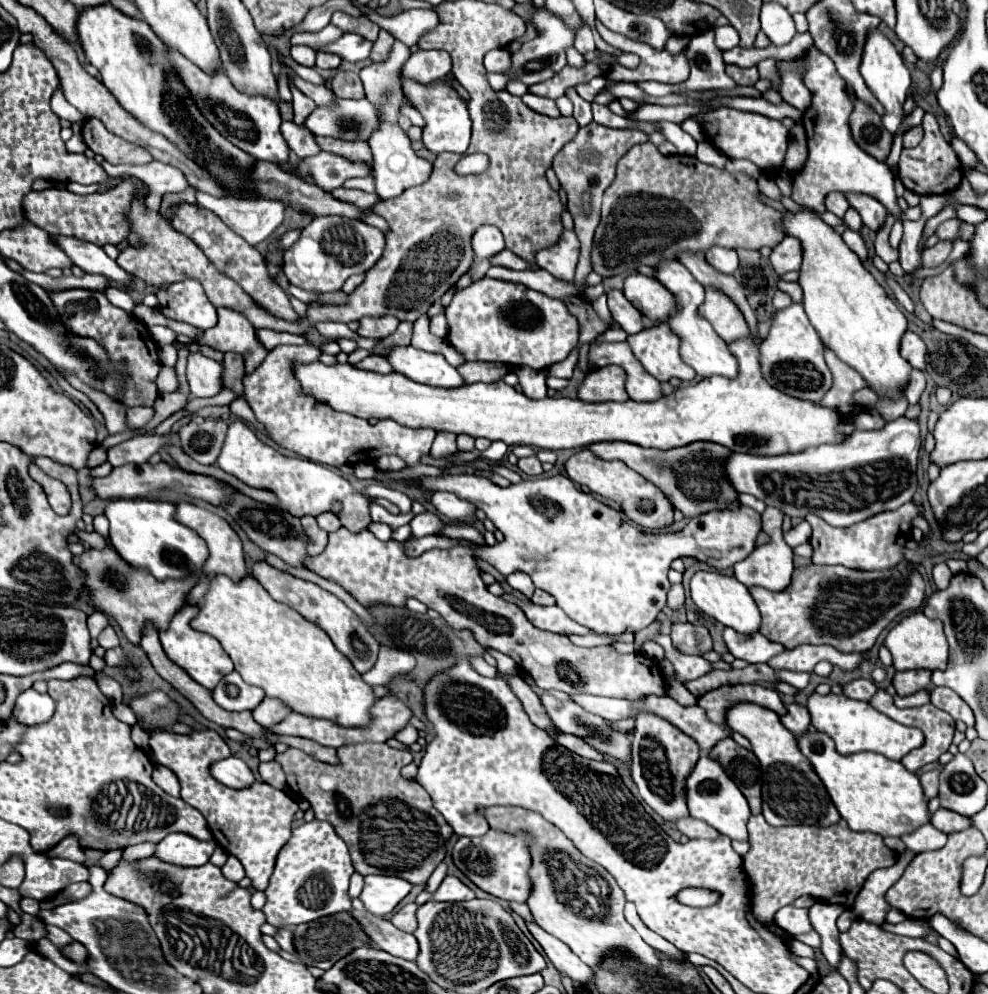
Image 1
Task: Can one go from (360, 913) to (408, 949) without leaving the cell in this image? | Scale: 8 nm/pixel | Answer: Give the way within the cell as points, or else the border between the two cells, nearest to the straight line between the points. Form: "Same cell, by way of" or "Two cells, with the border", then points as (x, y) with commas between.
Same cell, by way of (389, 945)

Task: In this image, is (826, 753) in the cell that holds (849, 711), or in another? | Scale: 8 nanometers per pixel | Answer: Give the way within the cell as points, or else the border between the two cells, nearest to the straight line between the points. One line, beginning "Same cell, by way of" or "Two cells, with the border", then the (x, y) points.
Two cells, with the border (815, 729), (829, 735), (841, 755), (849, 756), (855, 753), (870, 751), (901, 762)

